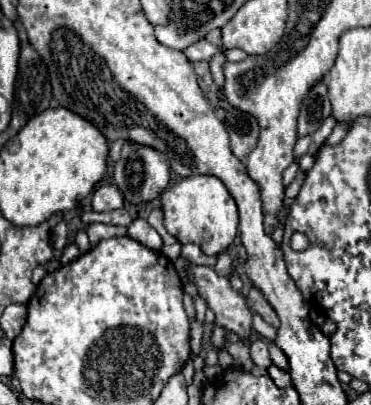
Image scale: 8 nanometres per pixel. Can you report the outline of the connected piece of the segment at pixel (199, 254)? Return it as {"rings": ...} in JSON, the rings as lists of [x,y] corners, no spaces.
{"rings":[[[184,244],[182,246],[182,256],[188,258],[192,264],[198,264],[198,266],[214,266],[216,264],[216,256],[206,258],[206,254],[196,244]]]}

